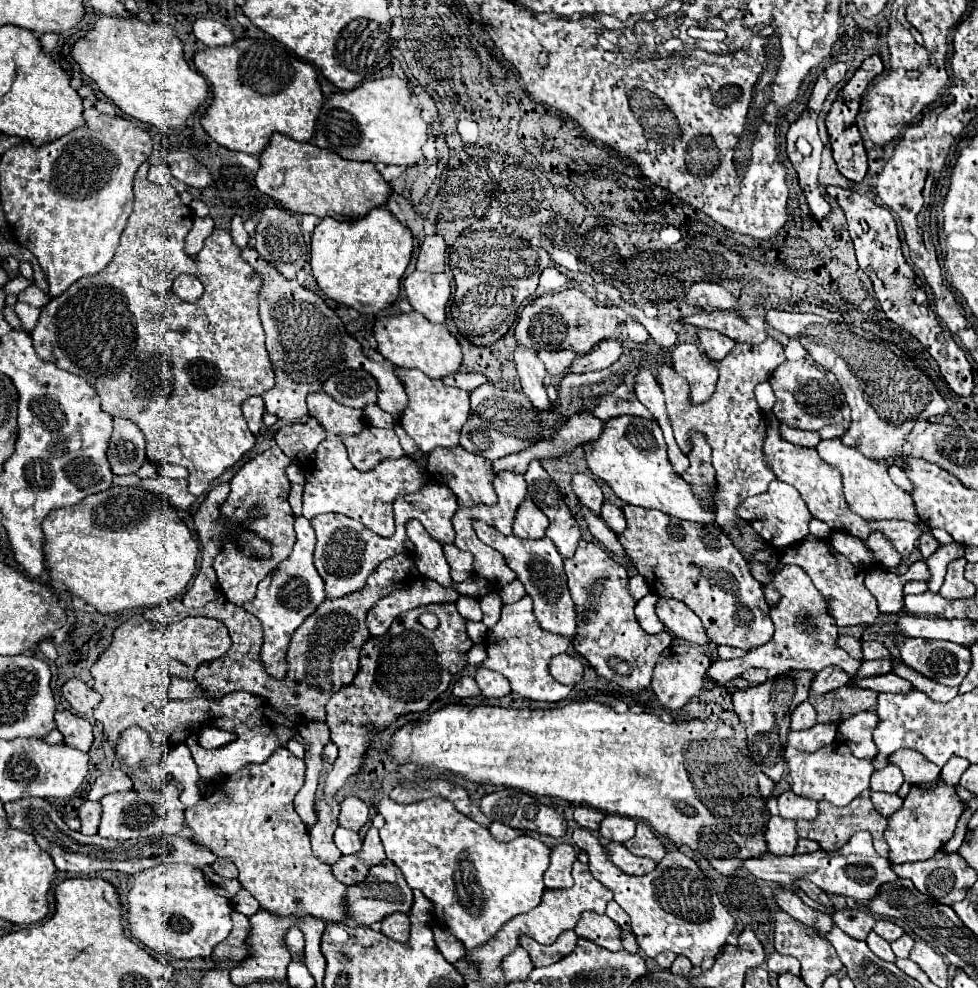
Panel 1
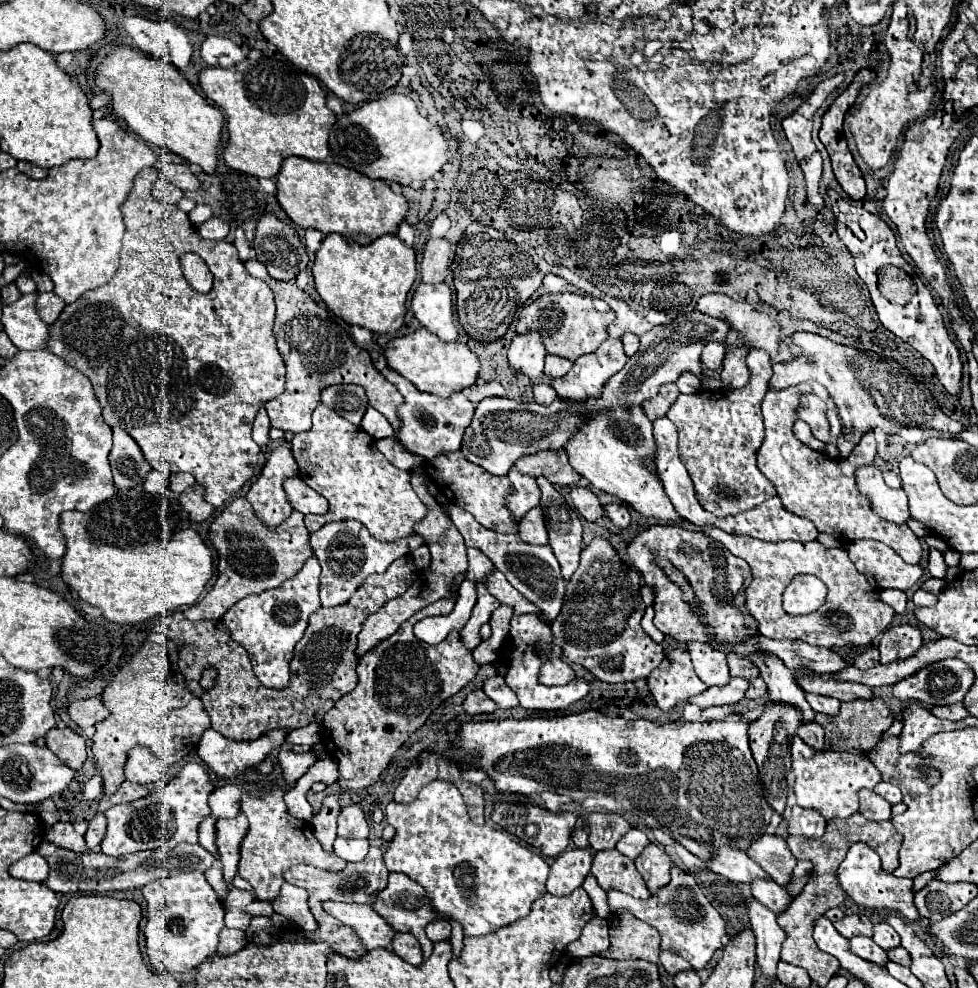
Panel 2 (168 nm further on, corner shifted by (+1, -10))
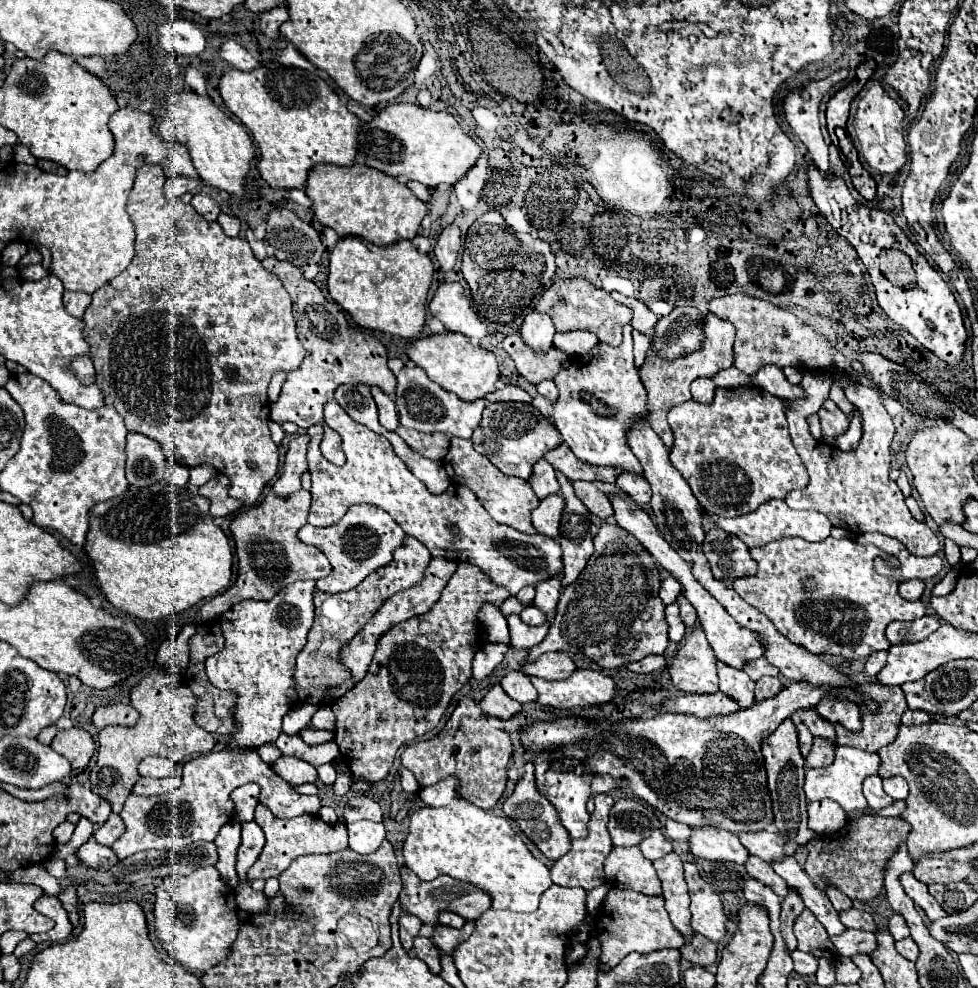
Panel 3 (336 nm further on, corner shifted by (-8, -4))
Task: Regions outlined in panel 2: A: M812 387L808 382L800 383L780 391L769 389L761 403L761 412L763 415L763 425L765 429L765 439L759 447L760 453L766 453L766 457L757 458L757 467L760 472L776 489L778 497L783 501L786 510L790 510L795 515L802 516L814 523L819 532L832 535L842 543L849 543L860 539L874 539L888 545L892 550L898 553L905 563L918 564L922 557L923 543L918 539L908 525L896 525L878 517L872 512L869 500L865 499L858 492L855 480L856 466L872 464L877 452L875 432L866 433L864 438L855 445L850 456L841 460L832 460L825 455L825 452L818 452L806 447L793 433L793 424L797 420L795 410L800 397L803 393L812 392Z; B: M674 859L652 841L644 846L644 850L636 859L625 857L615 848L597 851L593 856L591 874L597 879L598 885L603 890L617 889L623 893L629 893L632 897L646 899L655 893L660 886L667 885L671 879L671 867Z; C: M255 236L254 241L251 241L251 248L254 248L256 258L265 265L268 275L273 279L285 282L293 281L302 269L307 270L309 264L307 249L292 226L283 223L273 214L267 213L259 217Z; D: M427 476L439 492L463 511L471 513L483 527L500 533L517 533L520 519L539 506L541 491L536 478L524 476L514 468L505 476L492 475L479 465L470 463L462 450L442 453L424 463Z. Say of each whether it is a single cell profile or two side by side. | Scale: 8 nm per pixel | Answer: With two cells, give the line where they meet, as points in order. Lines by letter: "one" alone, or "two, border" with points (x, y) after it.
A: one
B: two, border (634, 860), (635, 868), (651, 893)
C: one
D: two, border (505, 475), (510, 490), (504, 497), (504, 504), (516, 524)

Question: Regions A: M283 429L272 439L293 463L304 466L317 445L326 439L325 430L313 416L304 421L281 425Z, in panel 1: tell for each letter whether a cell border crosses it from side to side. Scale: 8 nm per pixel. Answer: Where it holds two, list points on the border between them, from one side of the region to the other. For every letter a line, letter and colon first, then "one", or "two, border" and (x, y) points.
A: one

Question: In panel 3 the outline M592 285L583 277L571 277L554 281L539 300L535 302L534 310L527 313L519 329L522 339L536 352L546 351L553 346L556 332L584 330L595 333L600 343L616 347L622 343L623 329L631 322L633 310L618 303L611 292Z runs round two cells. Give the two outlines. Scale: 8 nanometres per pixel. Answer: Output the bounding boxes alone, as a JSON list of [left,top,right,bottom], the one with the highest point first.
[[534,277,633,347],[519,310,556,352]]

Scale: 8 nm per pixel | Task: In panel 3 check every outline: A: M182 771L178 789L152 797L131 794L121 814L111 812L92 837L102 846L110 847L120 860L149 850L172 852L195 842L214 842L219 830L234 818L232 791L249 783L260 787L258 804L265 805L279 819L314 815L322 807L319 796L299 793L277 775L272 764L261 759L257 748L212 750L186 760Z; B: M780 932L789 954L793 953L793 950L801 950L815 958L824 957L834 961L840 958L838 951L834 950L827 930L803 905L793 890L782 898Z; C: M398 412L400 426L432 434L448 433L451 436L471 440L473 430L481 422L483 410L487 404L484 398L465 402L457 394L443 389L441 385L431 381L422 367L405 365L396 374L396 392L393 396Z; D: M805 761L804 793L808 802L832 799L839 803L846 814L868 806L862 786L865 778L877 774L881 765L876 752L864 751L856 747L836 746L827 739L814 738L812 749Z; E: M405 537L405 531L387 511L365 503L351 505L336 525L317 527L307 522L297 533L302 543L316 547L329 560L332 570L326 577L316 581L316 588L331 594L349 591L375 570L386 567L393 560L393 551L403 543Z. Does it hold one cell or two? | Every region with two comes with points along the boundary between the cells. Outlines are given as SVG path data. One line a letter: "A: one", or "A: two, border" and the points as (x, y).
A: two, border (120, 814), (120, 818), (124, 823), (124, 830), (110, 847)
B: two, border (805, 907), (796, 916), (792, 926), (792, 932), (797, 941), (797, 949)
C: one
D: two, border (836, 746), (834, 749), (834, 759), (830, 764), (806, 768)
E: one

